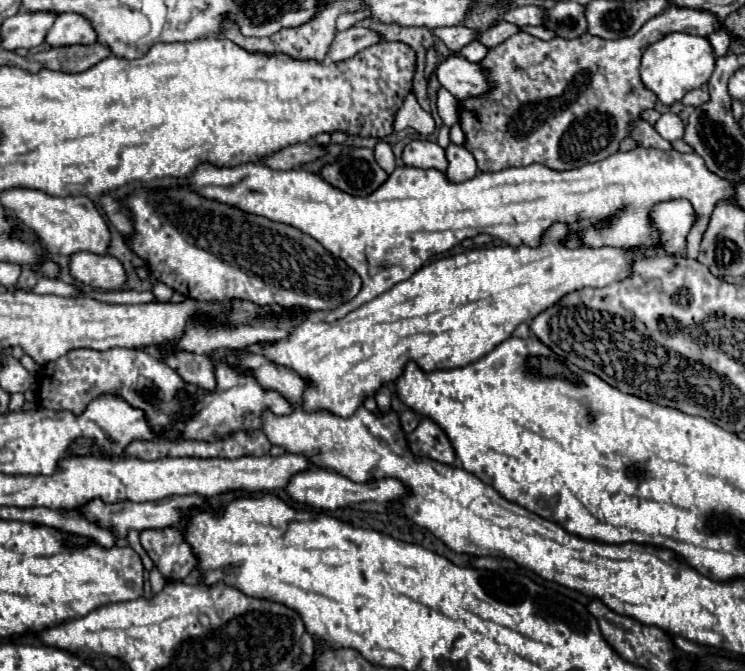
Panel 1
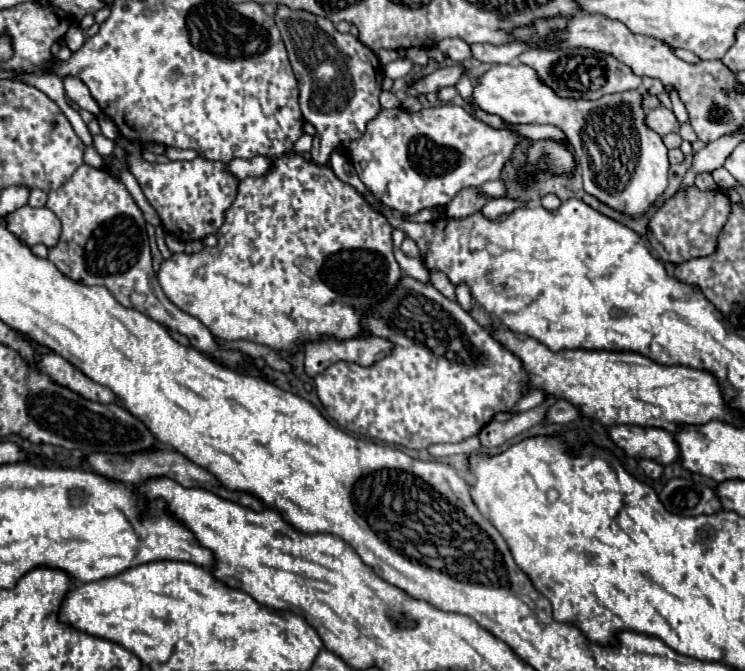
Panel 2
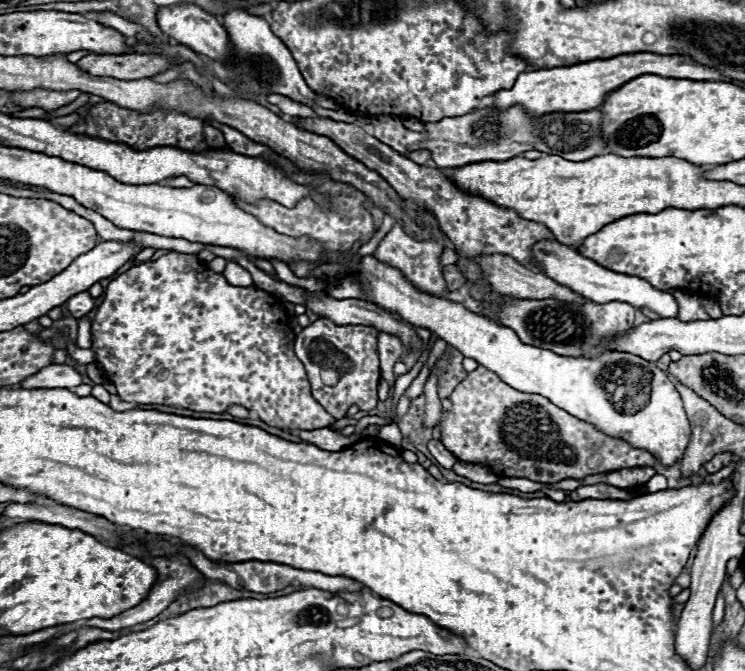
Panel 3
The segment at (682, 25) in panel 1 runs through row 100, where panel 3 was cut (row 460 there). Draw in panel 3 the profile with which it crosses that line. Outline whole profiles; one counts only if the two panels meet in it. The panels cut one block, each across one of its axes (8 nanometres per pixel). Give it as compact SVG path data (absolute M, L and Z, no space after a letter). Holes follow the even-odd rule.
M478 366L456 386L450 402L452 408L442 418L442 444L458 460L482 464L502 478L528 478L552 484L566 478L584 480L586 476L622 468L654 466L656 462L650 452L600 432L594 424L556 408L548 398L510 388L484 366Z

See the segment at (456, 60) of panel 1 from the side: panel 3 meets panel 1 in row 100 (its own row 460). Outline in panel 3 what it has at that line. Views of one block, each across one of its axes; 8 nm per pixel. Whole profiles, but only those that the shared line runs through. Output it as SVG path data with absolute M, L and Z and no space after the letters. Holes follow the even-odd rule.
M458 460L452 468L456 474L464 476L464 478L470 478L472 482L478 482L478 484L494 484L498 482L500 478L496 474L492 474L488 468L480 466L480 464L464 464L462 460Z

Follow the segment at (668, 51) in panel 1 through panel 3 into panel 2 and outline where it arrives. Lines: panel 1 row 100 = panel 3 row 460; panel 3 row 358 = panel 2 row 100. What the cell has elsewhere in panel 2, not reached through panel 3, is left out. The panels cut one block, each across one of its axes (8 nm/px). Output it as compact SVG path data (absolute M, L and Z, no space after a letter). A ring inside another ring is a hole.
M496 64L484 76L480 76L474 84L474 104L482 110L502 116L506 122L512 124L552 124L558 126L568 142L574 146L576 156L580 160L580 174L584 180L584 190L596 196L600 202L612 206L614 210L626 212L630 216L644 214L650 204L666 190L668 186L668 148L664 146L662 138L652 132L644 124L646 108L640 104L642 90L632 92L618 92L612 96L602 96L600 100L568 100L556 96L552 88L548 88L536 70L526 64Z

